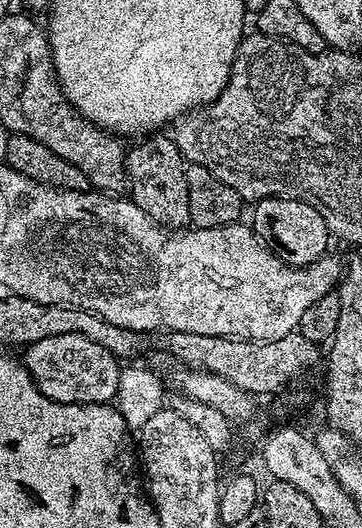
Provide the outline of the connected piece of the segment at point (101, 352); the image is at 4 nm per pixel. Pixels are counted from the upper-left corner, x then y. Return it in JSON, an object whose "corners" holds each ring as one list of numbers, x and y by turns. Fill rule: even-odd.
{"corners":[[72,333,71,335,55,335,51,339,39,339,33,345,28,346,24,353,25,369,33,376,37,390,49,401,66,405,104,405,112,402,117,396,119,375,122,370,118,358,114,357,111,351,99,347,99,343,91,343,91,339,83,335]]}

